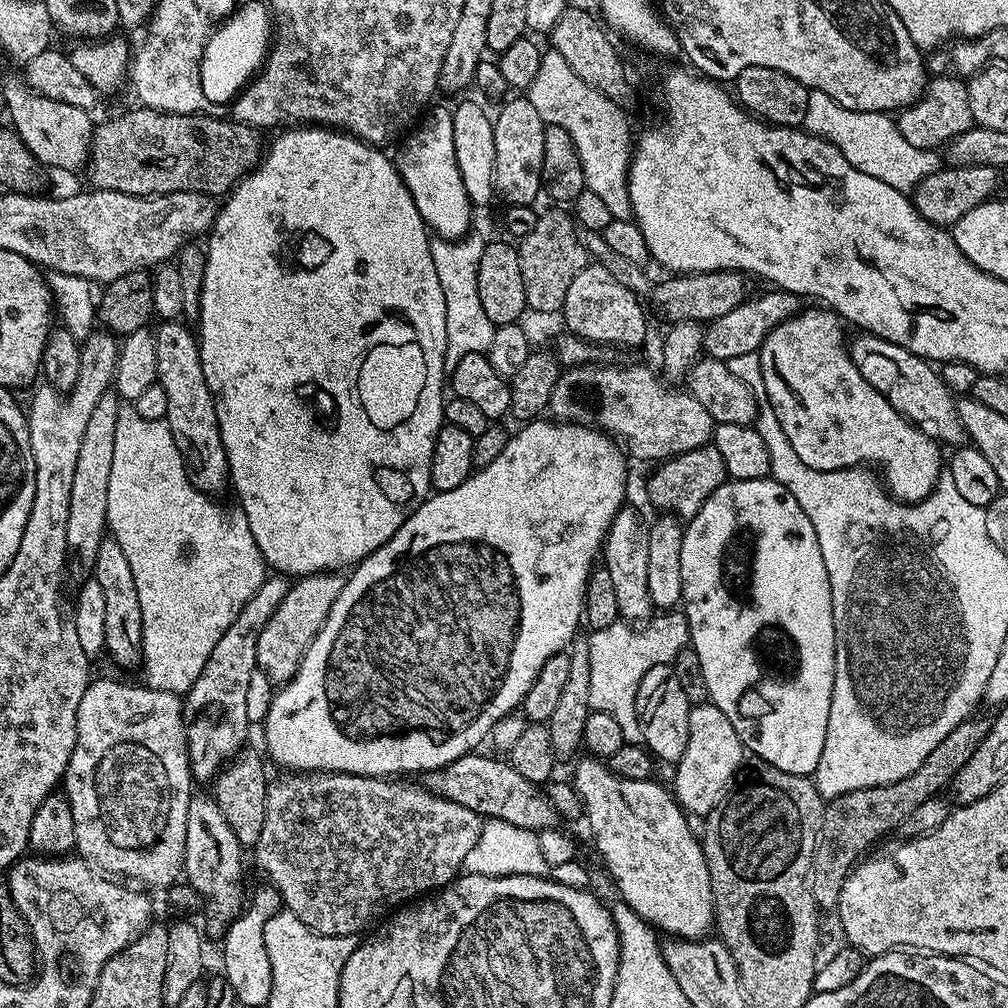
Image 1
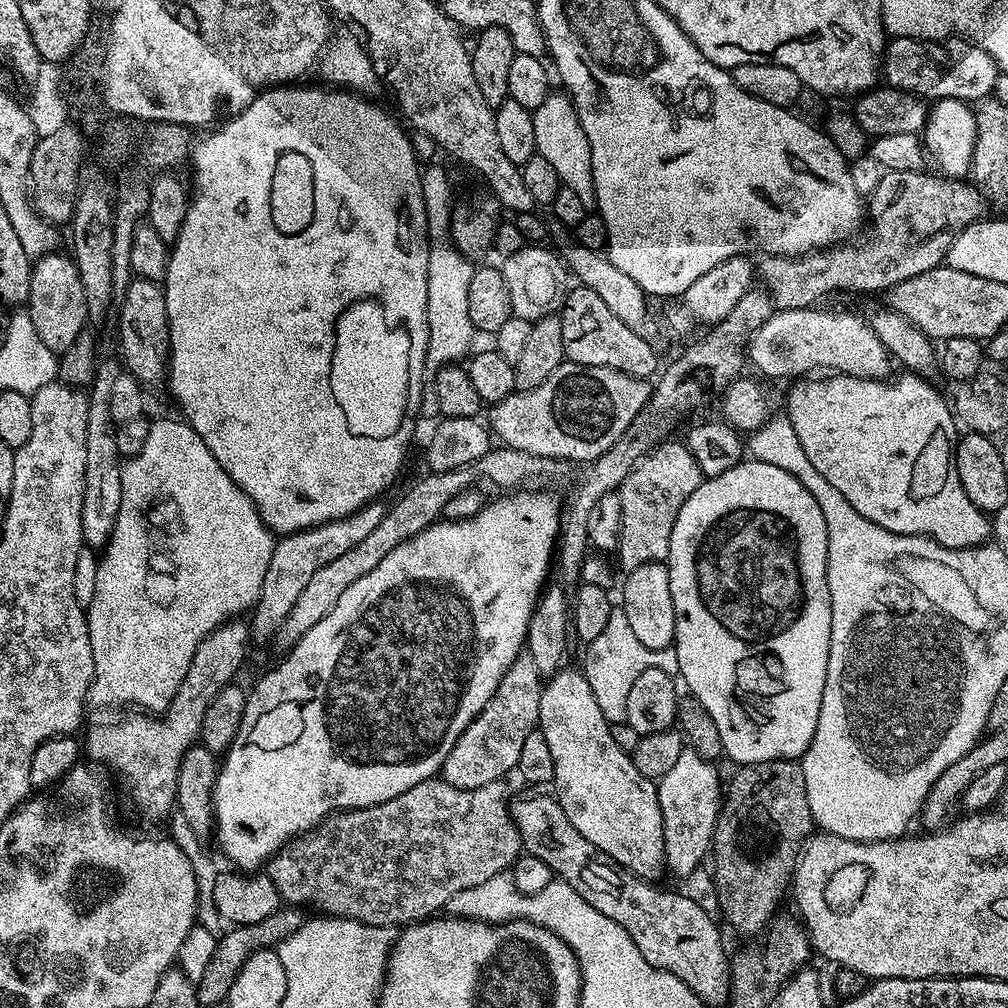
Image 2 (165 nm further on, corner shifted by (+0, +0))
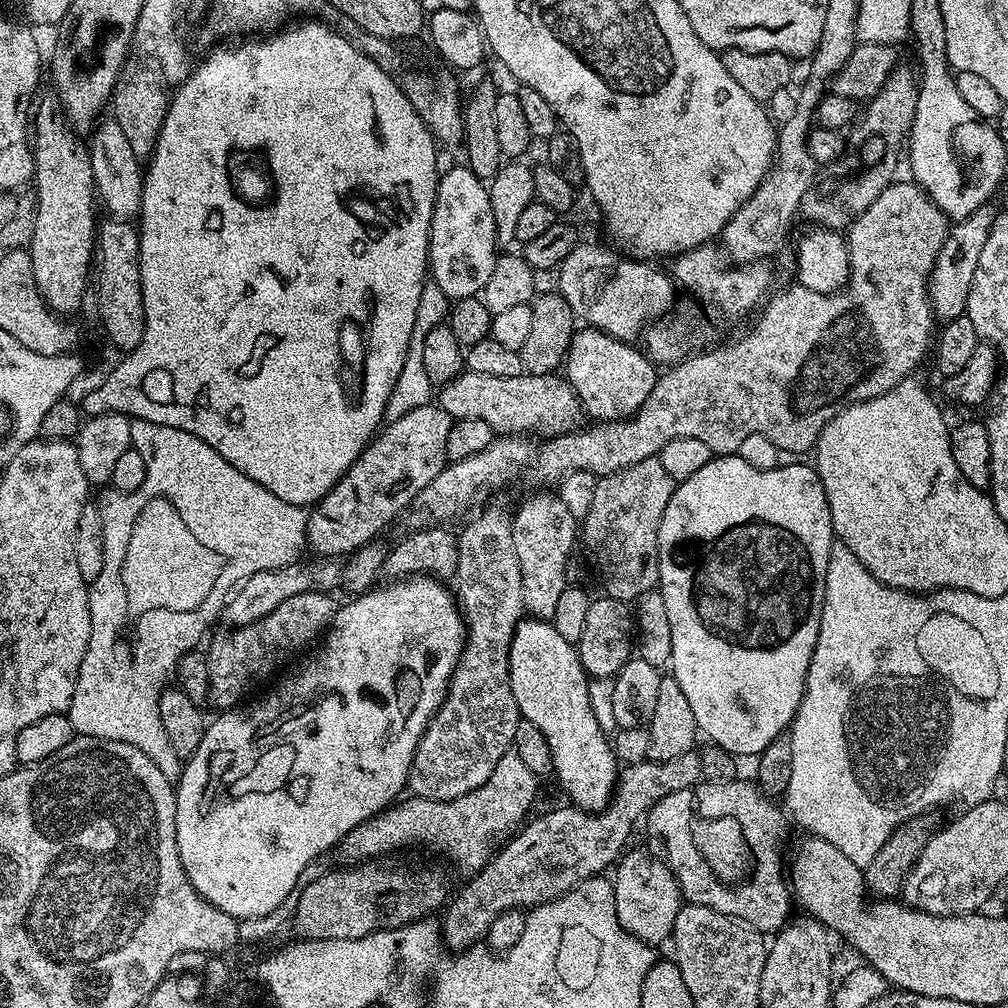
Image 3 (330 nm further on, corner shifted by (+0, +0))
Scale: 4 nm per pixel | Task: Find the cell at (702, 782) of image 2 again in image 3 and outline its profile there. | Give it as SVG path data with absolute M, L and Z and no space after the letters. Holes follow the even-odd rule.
M630 851L620 856L614 868L616 876L612 889L618 922L643 944L659 946L671 937L674 918L678 918L678 910L682 906L680 883L663 859L655 860L648 852Z

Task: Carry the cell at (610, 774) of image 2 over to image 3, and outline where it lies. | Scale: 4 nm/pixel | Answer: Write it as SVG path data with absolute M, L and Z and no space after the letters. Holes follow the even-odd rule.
M525 618L520 621L520 625L514 630L514 638L510 646L510 690L514 690L514 702L518 702L518 710L521 717L530 722L534 722L534 726L538 726L538 730L542 730L542 734L546 738L546 742L550 746L550 754L554 758L554 780L564 787L564 792L569 796L567 798L575 807L582 808L587 812L601 812L604 810L612 798L616 789L618 775L618 761L616 755L612 752L612 742L609 733L602 730L602 726L598 726L598 718L594 718L594 710L590 706L590 690L588 689L589 675L584 671L582 662L580 661L580 653L577 645L566 642L566 638L562 638L562 634L558 634L558 630L554 630L554 626L547 620L538 620L535 618Z

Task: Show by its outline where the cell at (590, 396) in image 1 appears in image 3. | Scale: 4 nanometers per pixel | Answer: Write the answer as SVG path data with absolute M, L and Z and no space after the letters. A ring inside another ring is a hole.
M465 370L439 389L438 407L446 410L453 420L478 418L478 422L486 422L492 433L500 436L532 434L528 432L541 432L544 438L561 436L564 432L577 431L581 427L580 419L586 416L579 396L560 374L493 378L490 374Z

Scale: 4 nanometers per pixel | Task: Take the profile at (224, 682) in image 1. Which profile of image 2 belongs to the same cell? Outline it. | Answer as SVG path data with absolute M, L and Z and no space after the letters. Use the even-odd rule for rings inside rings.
M380 502L363 504L354 514L350 514L346 518L338 518L331 520L325 524L319 524L313 528L303 528L301 532L289 532L281 535L279 539L273 543L272 553L270 554L270 566L266 566L266 578L262 578L262 590L258 594L255 604L250 609L250 640L253 645L264 644L275 637L276 631L282 626L282 622L286 618L286 614L290 614L290 610L294 607L294 602L302 595L302 589L310 583L310 577L317 570L322 570L322 566L326 566L326 562L334 562L334 558L339 558L341 554L346 554L346 550L351 550L354 546L358 546L358 542L362 542L362 538L366 538L374 530L374 526L378 526L378 522L382 522L385 505Z

